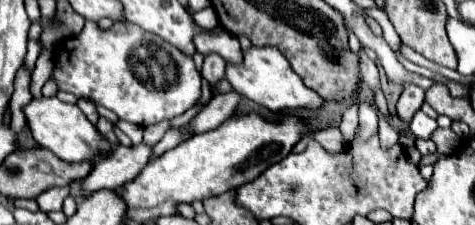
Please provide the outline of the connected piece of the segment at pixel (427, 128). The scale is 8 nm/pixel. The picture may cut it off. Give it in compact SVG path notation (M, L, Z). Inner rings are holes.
M416 114L410 122L410 132L416 136L416 138L422 138L422 140L428 140L432 136L432 132L438 128L436 120L428 118L426 114Z

